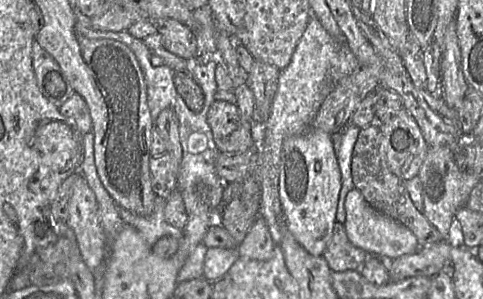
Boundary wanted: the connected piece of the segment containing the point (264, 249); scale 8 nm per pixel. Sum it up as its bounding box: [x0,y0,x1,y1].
[236,216,278,261]

